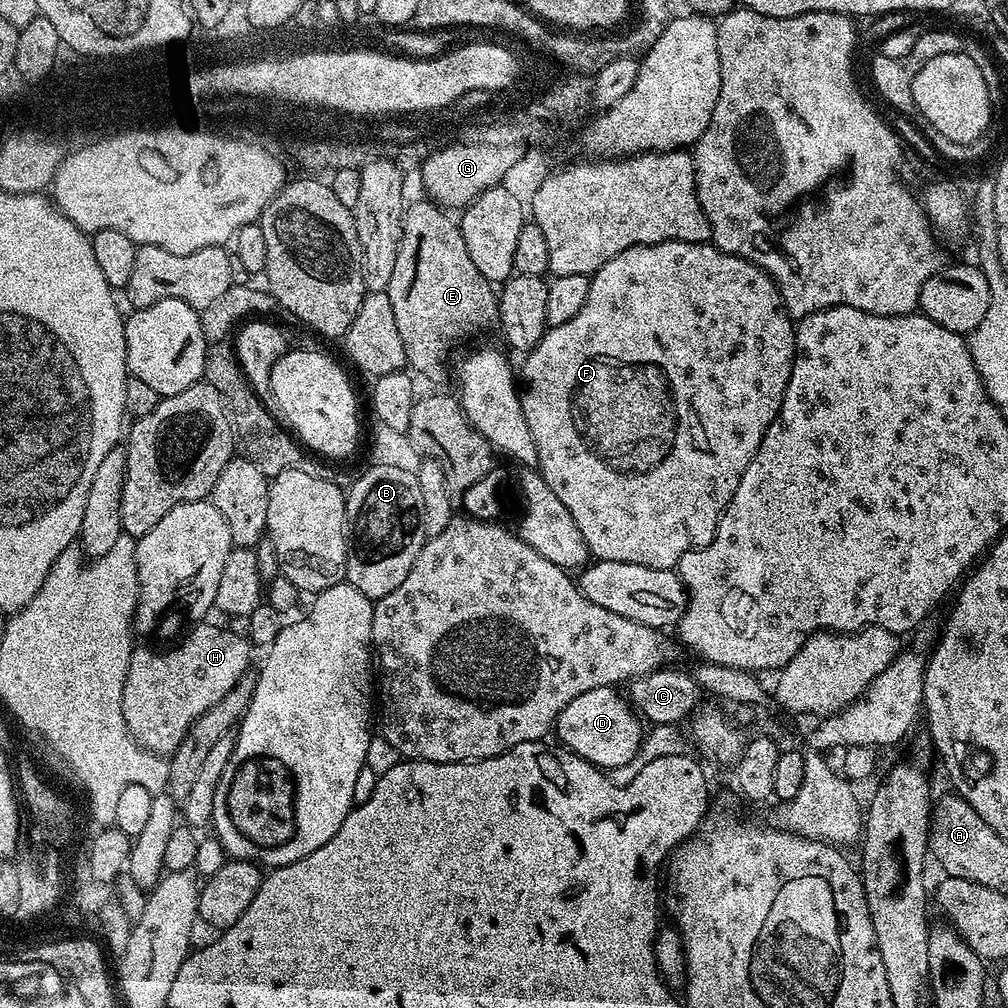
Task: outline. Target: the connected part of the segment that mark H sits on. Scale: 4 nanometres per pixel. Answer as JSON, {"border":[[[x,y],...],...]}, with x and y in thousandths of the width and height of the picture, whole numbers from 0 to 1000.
{"border":[[[195,618],[191,622],[194,624],[168,647],[150,647],[147,643],[132,642],[129,661],[125,665],[125,677],[121,681],[121,712],[125,714],[127,726],[132,732],[157,750],[170,750],[191,716],[204,708],[204,704],[208,704],[212,696],[224,692],[224,688],[232,685],[232,677],[236,677],[236,673],[247,666],[246,654],[250,651],[249,645],[251,646],[247,636],[239,628],[230,626],[229,622],[217,623],[214,619],[206,618]]]}

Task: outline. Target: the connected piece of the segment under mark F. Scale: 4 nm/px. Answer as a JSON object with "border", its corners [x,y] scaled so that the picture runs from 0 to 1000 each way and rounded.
{"border":[[[662,238],[625,244],[617,248],[617,252],[609,252],[601,264],[587,271],[581,304],[577,304],[565,319],[544,325],[528,348],[519,354],[520,362],[514,365],[518,411],[522,411],[522,423],[526,423],[526,431],[530,431],[535,470],[542,482],[554,490],[558,502],[565,506],[569,518],[573,518],[573,526],[577,526],[577,534],[581,534],[584,549],[591,556],[670,564],[677,550],[701,542],[708,534],[712,518],[724,494],[728,494],[728,486],[732,486],[732,478],[736,478],[736,470],[740,470],[740,462],[744,462],[764,419],[768,419],[774,410],[790,350],[788,317],[778,307],[774,289],[766,275],[752,263],[717,250],[705,240],[686,242]]]}

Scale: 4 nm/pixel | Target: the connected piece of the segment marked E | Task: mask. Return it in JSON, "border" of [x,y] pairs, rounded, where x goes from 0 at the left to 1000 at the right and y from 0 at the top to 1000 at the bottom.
{"border":[[[421,198],[414,202],[406,201],[402,205],[399,236],[395,240],[395,257],[391,260],[384,292],[387,305],[391,308],[395,332],[399,334],[399,347],[403,347],[404,364],[410,370],[418,369],[425,377],[437,377],[440,373],[444,348],[454,344],[463,333],[478,328],[487,317],[489,320],[493,316],[494,290],[482,276],[478,276],[478,272],[474,272],[470,260],[466,260],[466,252],[462,252],[462,240],[458,240],[455,221],[451,217],[447,218],[444,215],[447,213],[439,205]]]}

